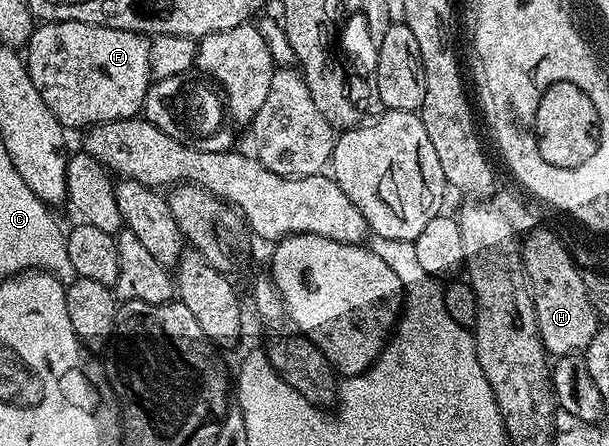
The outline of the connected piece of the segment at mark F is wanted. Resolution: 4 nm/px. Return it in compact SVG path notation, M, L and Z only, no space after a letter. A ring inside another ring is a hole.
M45 21L34 26L27 44L28 51L29 55L24 56L24 61L31 81L35 89L39 89L43 101L47 101L47 109L55 113L62 127L88 129L94 123L110 123L116 119L131 119L142 114L151 82L151 53L149 39L138 31L96 27L79 21Z

